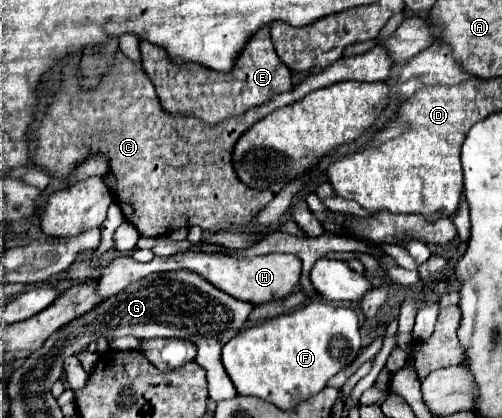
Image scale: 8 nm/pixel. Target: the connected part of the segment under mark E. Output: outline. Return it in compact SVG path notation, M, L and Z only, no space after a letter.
M269 27L259 29L251 37L251 41L245 45L241 55L237 57L233 71L229 71L229 73L217 73L217 71L211 71L197 63L177 65L169 59L169 55L161 47L151 45L147 41L141 41L141 57L143 57L143 71L155 85L157 95L161 99L161 107L167 113L193 115L209 127L217 125L229 117L243 115L251 107L263 105L267 101L271 101L275 95L287 93L293 89L291 71L277 57L275 47L271 43Z

